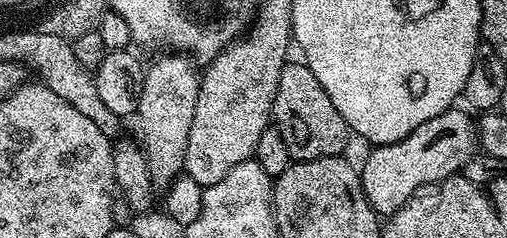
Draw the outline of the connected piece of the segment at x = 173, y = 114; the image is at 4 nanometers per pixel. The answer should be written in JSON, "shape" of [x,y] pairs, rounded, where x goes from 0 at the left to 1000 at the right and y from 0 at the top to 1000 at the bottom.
{"shape":[[[318,223],[308,244],[302,269],[286,282],[266,504],[278,563],[274,613],[286,643],[298,761],[304,790],[323,794],[365,714],[369,576],[377,576],[377,508],[385,492],[385,424],[393,424],[396,315],[387,298],[383,252],[363,223]]]}

